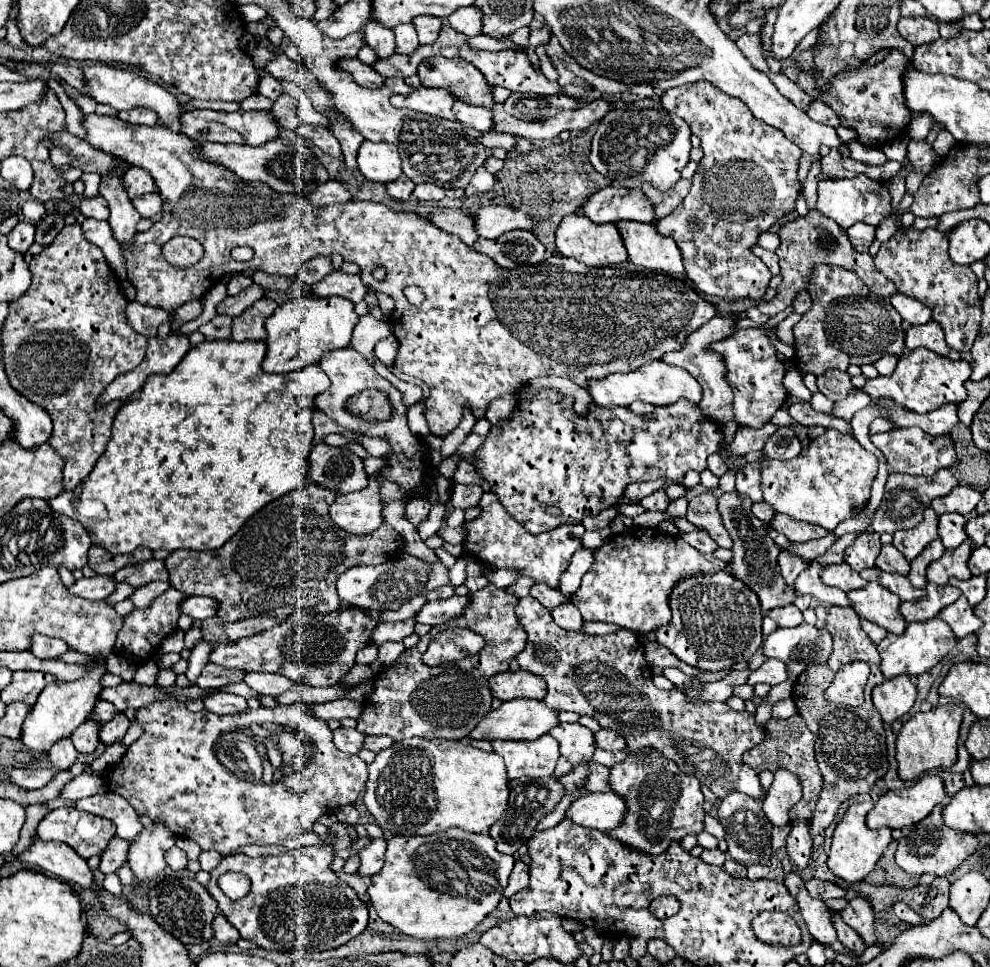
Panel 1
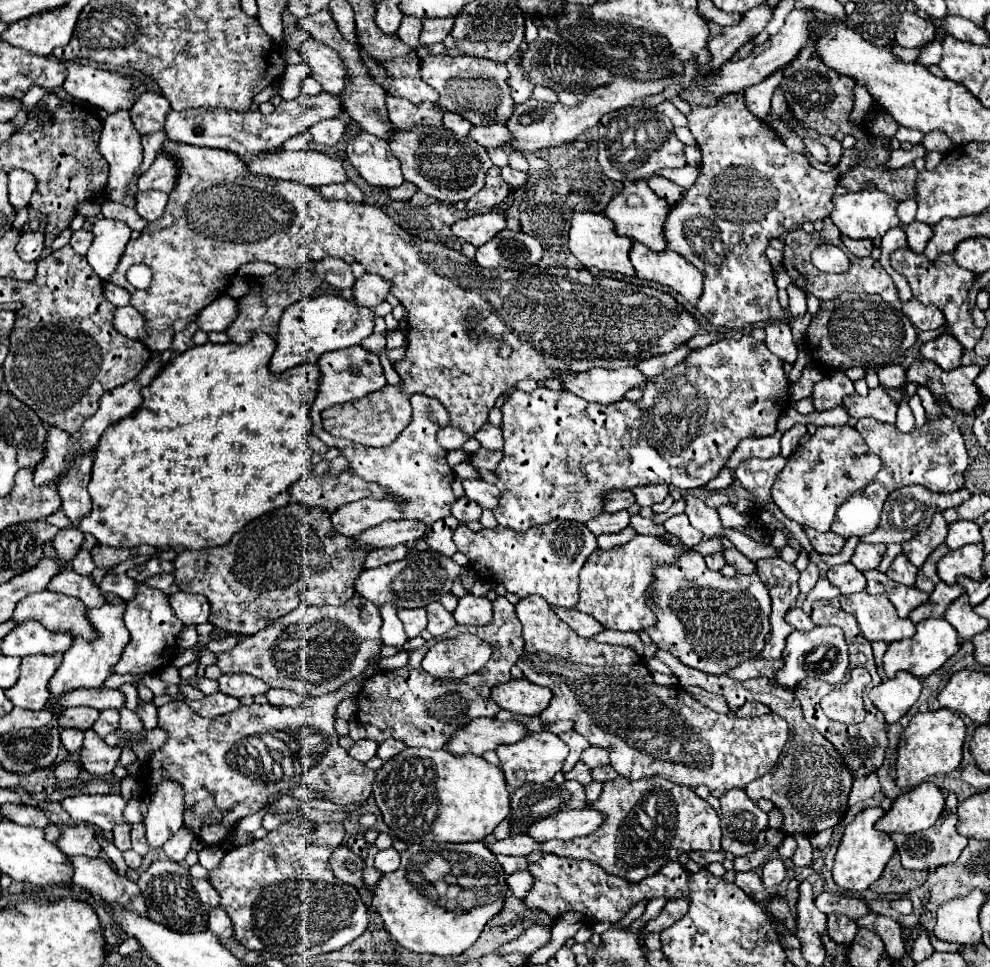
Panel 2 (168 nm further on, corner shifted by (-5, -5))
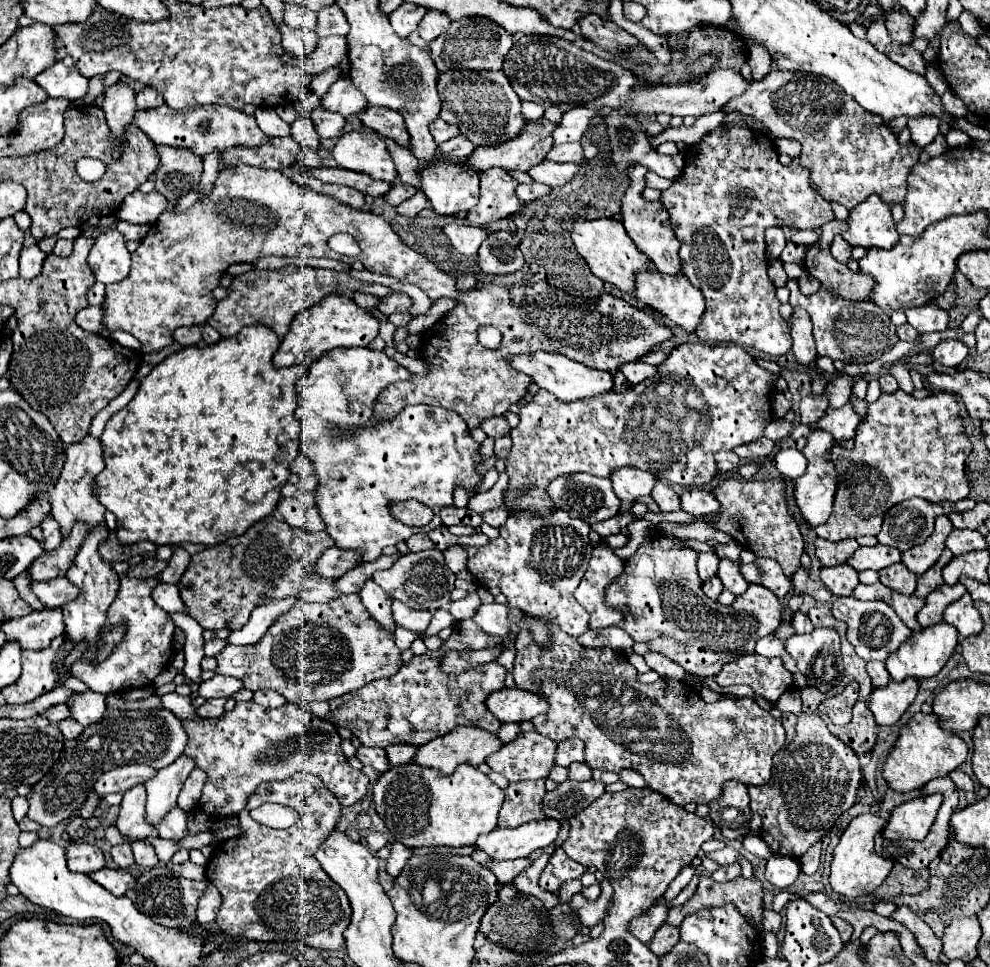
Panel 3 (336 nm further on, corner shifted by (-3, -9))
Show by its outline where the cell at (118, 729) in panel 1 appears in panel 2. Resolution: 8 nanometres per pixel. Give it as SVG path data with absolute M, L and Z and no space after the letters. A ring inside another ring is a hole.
M104 710L104 712L100 712L100 716L98 716L98 720L96 720L96 724L94 724L94 732L98 734L98 736L108 736L108 734L112 734L112 732L116 732L120 728L120 712L116 712L116 710Z

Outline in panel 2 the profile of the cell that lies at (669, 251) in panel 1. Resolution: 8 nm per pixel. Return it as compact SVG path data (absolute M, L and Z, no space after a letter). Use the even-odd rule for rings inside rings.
M634 242L630 260L638 278L664 284L680 292L690 304L696 304L702 292L702 272L694 264L688 264L688 260L682 260L680 254L672 250L654 252L648 246Z

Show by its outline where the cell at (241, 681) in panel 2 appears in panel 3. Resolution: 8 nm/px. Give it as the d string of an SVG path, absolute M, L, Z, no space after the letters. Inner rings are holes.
M216 674L214 678L210 678L206 682L200 682L198 694L202 698L218 698L218 696L226 696L228 698L228 696L232 696L238 690L242 690L242 682L238 678Z

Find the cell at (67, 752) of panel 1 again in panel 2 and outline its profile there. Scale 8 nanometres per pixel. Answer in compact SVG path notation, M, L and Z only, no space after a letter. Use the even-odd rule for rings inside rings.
M62 730L60 732L60 740L62 740L62 746L66 748L66 752L78 752L80 746L82 746L82 730Z

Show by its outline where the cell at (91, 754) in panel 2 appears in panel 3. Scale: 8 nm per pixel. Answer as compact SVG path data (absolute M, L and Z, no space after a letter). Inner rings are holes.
M126 764L122 768L114 768L110 772L104 772L96 784L94 790L100 796L106 796L110 792L118 792L124 794L126 790L130 790L134 784L144 784L146 780L154 778L158 774L158 770L146 766L146 764Z

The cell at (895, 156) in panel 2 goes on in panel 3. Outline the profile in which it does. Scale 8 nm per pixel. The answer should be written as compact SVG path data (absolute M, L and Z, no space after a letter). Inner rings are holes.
M938 134L938 136L934 138L934 142L932 142L930 146L926 146L924 150L926 150L930 156L940 156L942 152L946 152L946 148L948 148L948 144L946 144L946 138L944 138L942 134Z

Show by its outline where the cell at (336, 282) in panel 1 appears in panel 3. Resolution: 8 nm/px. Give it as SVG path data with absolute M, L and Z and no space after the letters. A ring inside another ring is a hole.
M394 292L392 296L388 296L388 298L380 300L376 308L378 308L382 314L390 316L390 314L394 314L394 312L408 312L408 310L410 310L410 306L412 306L412 298L410 298L408 294Z

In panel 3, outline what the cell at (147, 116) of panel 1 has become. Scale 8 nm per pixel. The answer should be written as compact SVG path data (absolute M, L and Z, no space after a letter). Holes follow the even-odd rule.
M146 86L144 90L140 90L140 92L136 94L136 106L138 106L138 108L158 108L158 106L162 106L162 104L164 104L162 94L160 94L158 90L150 88L150 86Z

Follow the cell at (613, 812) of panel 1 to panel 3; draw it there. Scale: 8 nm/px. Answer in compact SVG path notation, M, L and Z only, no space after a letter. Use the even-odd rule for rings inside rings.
M546 818L540 822L528 822L512 830L496 828L494 832L482 834L476 846L486 852L492 860L510 860L530 856L534 850L542 850L556 842L560 822Z

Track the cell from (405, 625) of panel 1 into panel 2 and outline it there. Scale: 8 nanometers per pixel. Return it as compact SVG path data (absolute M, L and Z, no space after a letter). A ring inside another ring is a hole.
M400 608L398 618L402 620L408 638L418 636L426 628L426 610L424 608L416 608L416 610L402 610Z

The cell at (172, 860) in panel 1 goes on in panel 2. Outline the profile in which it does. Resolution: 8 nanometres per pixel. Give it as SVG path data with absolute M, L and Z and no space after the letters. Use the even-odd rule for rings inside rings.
M180 828L166 844L164 844L164 854L172 860L172 862L184 862L186 854L192 848L192 832L188 832L186 828Z

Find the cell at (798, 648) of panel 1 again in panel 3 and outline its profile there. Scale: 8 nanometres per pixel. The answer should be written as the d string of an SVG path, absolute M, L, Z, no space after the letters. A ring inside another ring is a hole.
M814 628L804 636L794 634L786 640L786 652L796 660L808 684L820 692L830 692L840 682L842 656L836 630Z

